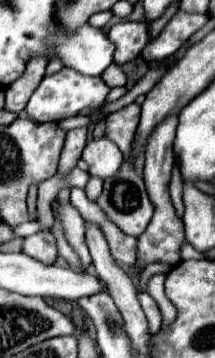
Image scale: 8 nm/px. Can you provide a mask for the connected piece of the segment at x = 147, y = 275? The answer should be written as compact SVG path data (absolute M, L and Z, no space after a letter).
M160 262L147 265L141 274L141 290L147 292L147 282L149 282L149 279L158 273L167 274L170 268L171 266Z

